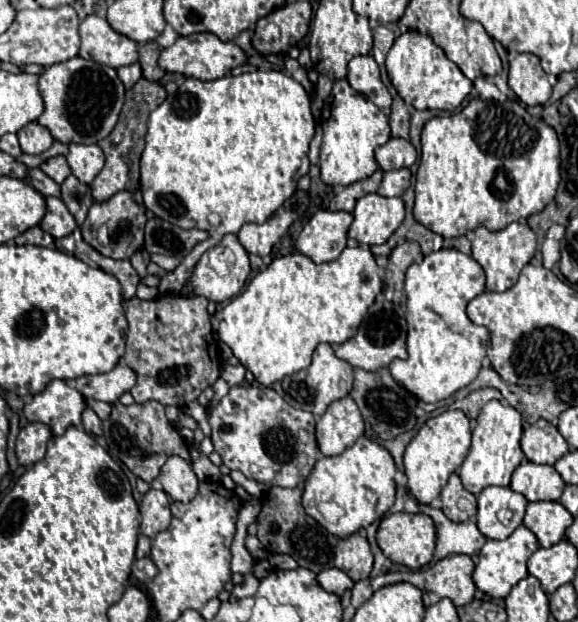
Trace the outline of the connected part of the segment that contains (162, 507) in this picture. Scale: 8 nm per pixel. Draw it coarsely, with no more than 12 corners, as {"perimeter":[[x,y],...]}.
{"perimeter":[[149,490],[141,504],[141,534],[153,538],[171,522],[169,496]]}

